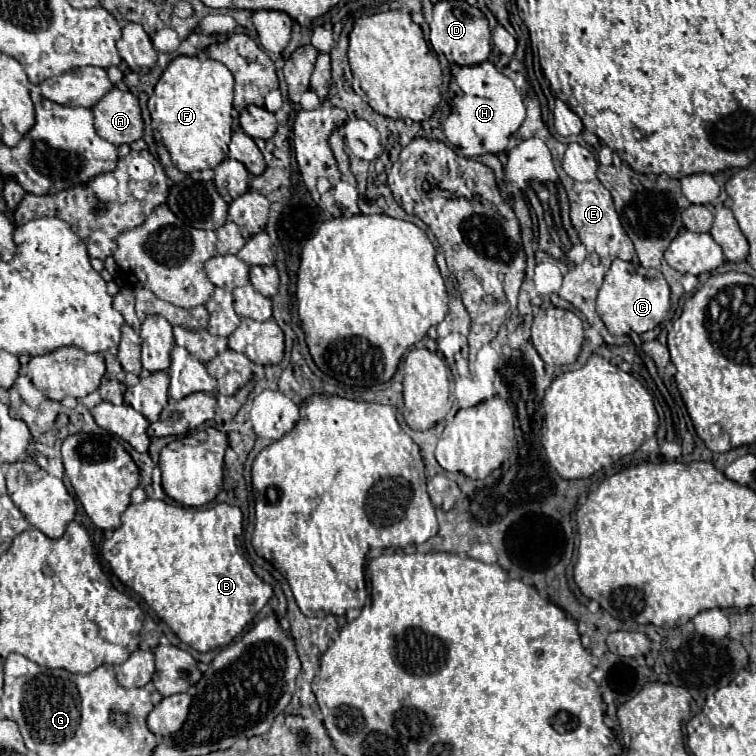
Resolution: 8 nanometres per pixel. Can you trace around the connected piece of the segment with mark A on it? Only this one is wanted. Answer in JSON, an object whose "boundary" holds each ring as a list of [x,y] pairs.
{"boundary":[[[114,87],[92,107],[92,113],[96,133],[116,147],[138,141],[144,135],[141,108],[130,91]]]}

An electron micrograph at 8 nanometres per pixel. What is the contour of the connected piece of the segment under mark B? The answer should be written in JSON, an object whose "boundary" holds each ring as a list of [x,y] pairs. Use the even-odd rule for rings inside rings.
{"boundary":[[[146,499],[140,505],[128,505],[122,513],[122,525],[103,542],[101,556],[108,561],[114,575],[126,587],[134,589],[182,643],[206,653],[228,645],[272,597],[272,587],[252,571],[252,565],[242,555],[242,520],[242,511],[228,503],[210,509],[194,509]]]}

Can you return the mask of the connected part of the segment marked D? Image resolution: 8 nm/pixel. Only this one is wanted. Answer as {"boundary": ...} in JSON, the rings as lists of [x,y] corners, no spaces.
{"boundary":[[[438,1],[434,5],[434,19],[430,21],[430,43],[436,53],[444,53],[450,63],[476,65],[488,59],[492,51],[492,35],[488,19],[480,9],[470,7],[466,1]]]}

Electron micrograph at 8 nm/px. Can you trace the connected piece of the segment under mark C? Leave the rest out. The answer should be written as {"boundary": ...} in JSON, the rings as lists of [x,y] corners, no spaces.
{"boundary":[[[614,259],[598,293],[596,311],[612,335],[646,333],[660,325],[670,309],[670,287],[658,269],[646,269],[640,263]]]}

